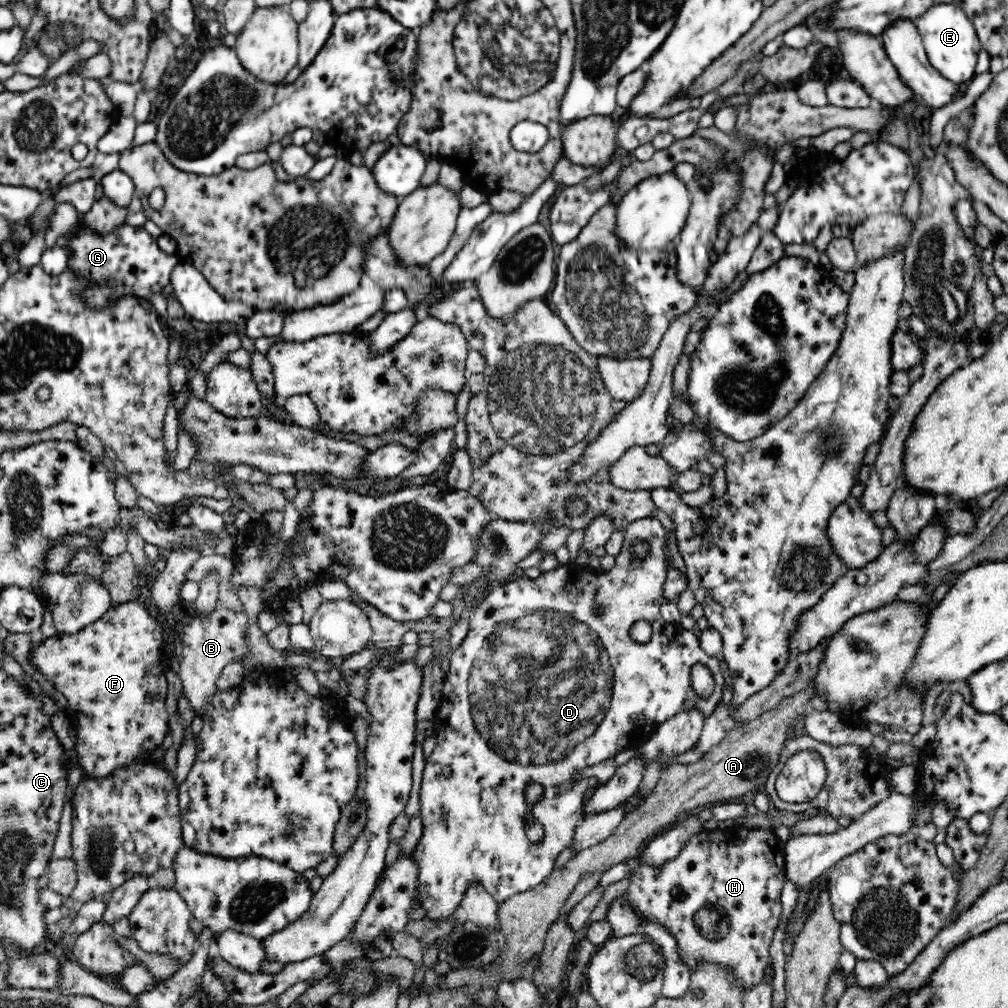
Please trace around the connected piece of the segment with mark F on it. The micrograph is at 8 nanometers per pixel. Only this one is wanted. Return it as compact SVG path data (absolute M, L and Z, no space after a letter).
M128 602L116 607L112 607L96 622L92 622L90 626L84 626L80 632L76 634L50 634L41 643L33 646L30 653L30 665L34 668L34 671L43 674L52 686L56 688L62 696L66 697L66 701L69 704L69 712L73 710L71 714L74 718L75 725L78 731L79 739L77 740L76 749L80 759L78 763L83 767L84 774L82 778L88 777L103 777L113 773L116 767L123 767L124 765L130 763L142 764L140 761L140 754L144 751L154 752L158 749L164 742L166 735L171 732L170 724L168 720L168 712L166 711L166 691L168 688L168 683L166 683L166 668L162 664L163 648L162 644L165 641L163 636L164 630L162 629L161 622L159 618L154 616L148 616L148 612L136 604L136 602Z

